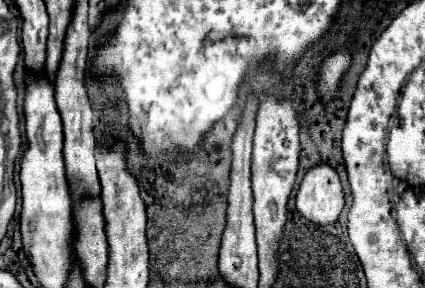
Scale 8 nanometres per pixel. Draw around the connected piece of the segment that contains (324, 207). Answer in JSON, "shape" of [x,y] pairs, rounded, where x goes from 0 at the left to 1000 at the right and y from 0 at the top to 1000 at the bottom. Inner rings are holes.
{"shape":[[[774,569],[732,583],[699,667],[699,729],[741,778],[784,778],[812,722],[812,667]]]}

